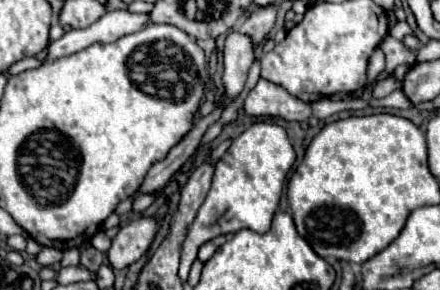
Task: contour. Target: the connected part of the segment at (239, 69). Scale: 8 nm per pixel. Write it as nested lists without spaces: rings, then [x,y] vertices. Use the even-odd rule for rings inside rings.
[[[231,32],[225,40],[225,72],[223,86],[227,98],[237,98],[247,82],[247,72],[255,60],[251,44],[239,36],[239,32]]]

